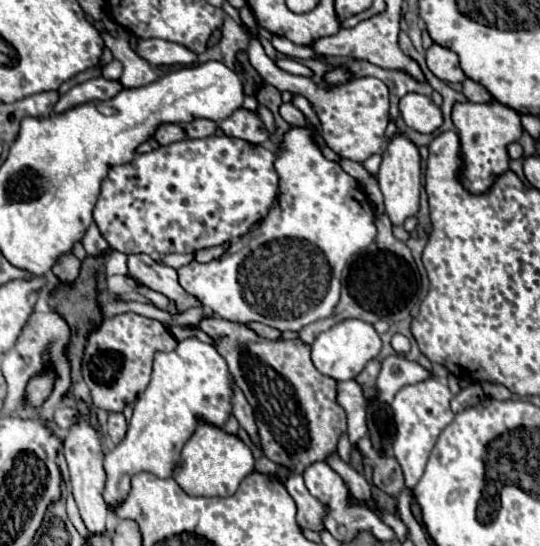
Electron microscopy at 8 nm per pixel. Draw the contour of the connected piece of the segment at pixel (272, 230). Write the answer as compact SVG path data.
M263 81L255 91L255 97L261 105L265 105L273 113L275 132L269 140L262 144L265 148L275 152L275 171L279 173L279 195L275 205L269 209L269 215L253 227L245 237L233 241L219 259L209 263L195 263L177 269L179 285L197 297L203 307L211 309L223 319L237 321L237 323L251 323L259 321L279 331L299 331L301 327L315 323L319 319L327 319L337 301L339 301L339 287L341 287L341 271L347 259L371 245L377 237L377 227L373 221L373 209L367 195L361 191L357 179L347 175L337 161L329 161L321 147L315 143L315 127L307 121L305 127L291 127L279 115L281 95L279 91Z

